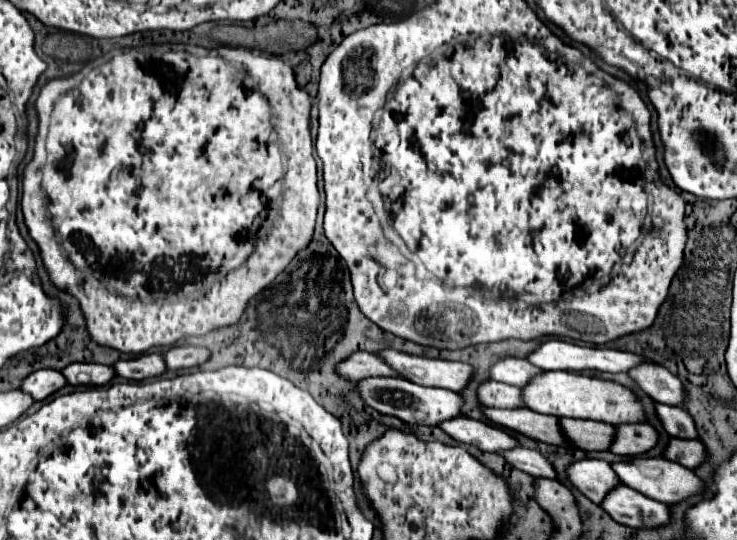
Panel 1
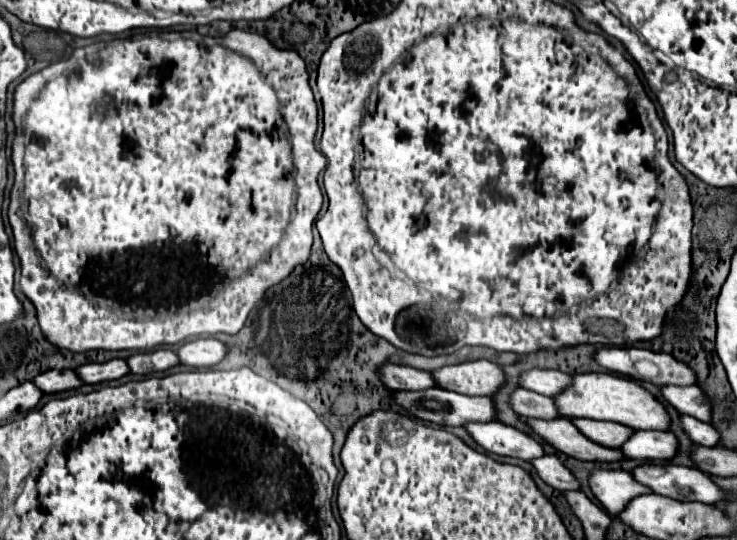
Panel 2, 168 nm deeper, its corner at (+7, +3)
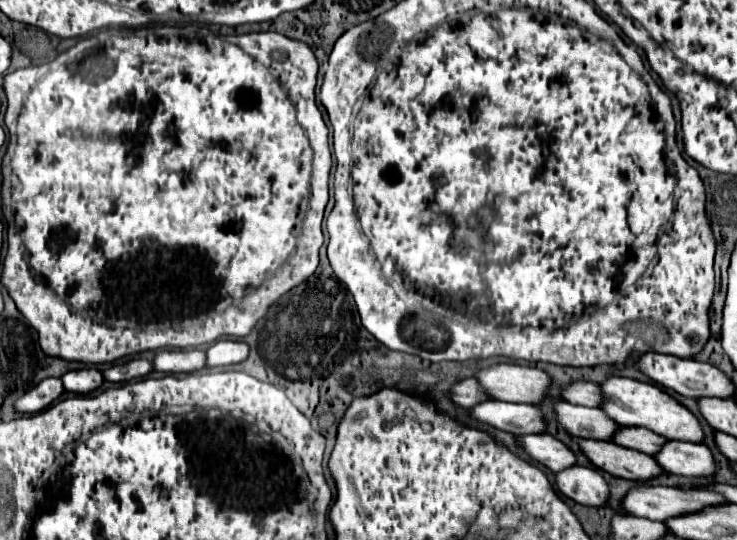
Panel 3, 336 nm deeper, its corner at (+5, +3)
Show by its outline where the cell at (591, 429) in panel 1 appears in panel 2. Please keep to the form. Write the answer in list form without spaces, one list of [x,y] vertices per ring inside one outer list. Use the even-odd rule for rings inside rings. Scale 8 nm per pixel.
[[[575,418],[573,424],[593,442],[607,446],[607,448],[621,448],[625,440],[633,434],[633,428],[617,424],[617,422],[599,422],[599,420],[585,420]]]

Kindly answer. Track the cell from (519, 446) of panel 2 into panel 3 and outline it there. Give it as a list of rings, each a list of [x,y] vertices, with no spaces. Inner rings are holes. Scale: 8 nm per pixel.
[[[521,434],[515,436],[515,440],[519,442],[519,446],[525,450],[525,454],[529,458],[533,458],[535,462],[547,466],[553,472],[559,472],[567,466],[575,464],[575,454],[559,440],[555,440],[549,434]]]

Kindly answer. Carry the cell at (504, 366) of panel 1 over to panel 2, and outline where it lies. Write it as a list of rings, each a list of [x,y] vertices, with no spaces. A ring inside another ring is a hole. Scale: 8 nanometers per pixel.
[[[527,370],[521,374],[521,386],[535,390],[545,396],[557,396],[557,392],[565,392],[573,376],[557,372],[557,370]]]

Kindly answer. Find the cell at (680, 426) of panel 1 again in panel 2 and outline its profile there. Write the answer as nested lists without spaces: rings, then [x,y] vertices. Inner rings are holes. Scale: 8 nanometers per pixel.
[[[681,416],[681,424],[685,428],[685,432],[691,436],[691,440],[699,446],[717,446],[721,436],[717,436],[717,430],[707,424],[707,422],[699,422],[695,418],[689,418],[689,416]]]

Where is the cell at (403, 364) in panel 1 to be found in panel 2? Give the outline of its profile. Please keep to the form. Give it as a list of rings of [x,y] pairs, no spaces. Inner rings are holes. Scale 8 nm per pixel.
[[[489,360],[443,366],[433,376],[441,388],[469,396],[493,396],[507,380],[503,368]]]

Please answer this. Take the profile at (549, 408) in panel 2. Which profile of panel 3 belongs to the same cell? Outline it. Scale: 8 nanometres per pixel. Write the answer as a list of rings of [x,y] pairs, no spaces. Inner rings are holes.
[[[565,400],[553,402],[553,412],[557,416],[557,422],[573,436],[583,436],[583,438],[597,438],[597,440],[611,440],[615,434],[615,426],[611,418],[603,416],[599,408],[587,408],[587,406],[577,406],[569,404]]]

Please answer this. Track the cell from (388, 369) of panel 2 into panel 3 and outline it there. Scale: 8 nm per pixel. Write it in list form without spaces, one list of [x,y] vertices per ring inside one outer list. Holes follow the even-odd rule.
[[[465,378],[465,380],[459,380],[451,386],[449,390],[449,398],[451,402],[455,402],[457,406],[463,406],[463,408],[469,408],[477,402],[483,402],[487,400],[489,396],[481,390],[481,386],[477,384],[477,380],[473,378]]]

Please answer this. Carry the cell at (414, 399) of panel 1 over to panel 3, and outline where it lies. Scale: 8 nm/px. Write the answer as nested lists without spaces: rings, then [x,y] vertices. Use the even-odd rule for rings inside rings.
[[[485,400],[469,408],[469,416],[485,422],[497,430],[511,434],[539,434],[545,432],[541,412],[531,404],[511,404],[501,400]]]

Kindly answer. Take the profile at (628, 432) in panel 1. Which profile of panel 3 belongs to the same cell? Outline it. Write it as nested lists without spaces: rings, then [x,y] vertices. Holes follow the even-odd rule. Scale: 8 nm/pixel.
[[[667,440],[653,458],[665,472],[673,472],[689,478],[711,476],[715,472],[711,450],[705,444]]]

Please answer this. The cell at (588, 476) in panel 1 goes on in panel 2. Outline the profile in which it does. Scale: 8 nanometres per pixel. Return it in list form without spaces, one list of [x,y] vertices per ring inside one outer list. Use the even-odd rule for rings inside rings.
[[[621,470],[591,472],[591,490],[597,496],[597,500],[605,506],[605,510],[613,516],[617,516],[619,508],[629,504],[633,496],[651,494],[651,488],[637,484],[637,480],[629,476],[629,472],[621,472]]]

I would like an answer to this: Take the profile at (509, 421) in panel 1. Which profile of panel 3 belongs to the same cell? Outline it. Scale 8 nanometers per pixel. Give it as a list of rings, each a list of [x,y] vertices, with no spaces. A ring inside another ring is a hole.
[[[573,436],[573,440],[577,442],[579,450],[601,470],[619,476],[619,478],[627,478],[627,480],[649,480],[653,476],[659,476],[663,470],[655,464],[655,460],[651,460],[649,454],[637,452],[637,450],[627,450],[623,446],[617,446],[613,442],[605,442],[605,440],[591,440],[591,438],[577,438]]]

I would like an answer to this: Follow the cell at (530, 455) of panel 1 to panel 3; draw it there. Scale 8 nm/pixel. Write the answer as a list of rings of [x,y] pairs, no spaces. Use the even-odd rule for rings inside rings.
[[[569,466],[555,474],[555,484],[567,498],[585,506],[603,506],[609,496],[607,482],[591,468]]]

